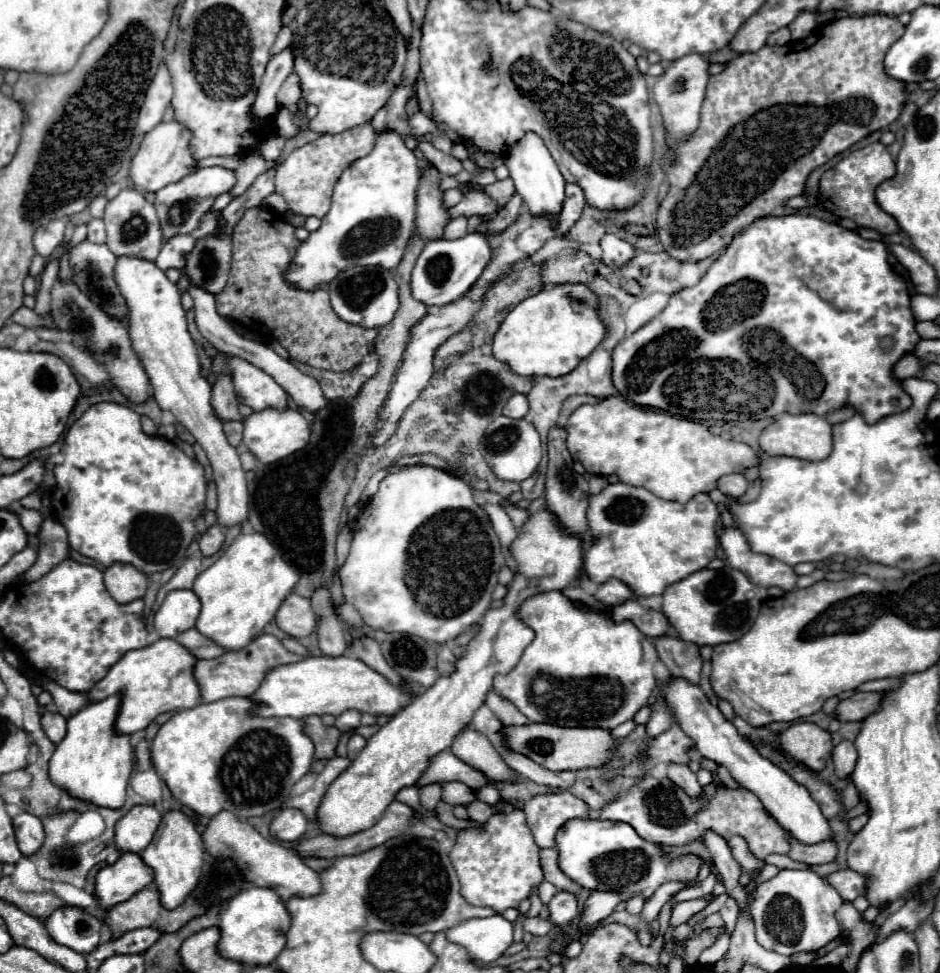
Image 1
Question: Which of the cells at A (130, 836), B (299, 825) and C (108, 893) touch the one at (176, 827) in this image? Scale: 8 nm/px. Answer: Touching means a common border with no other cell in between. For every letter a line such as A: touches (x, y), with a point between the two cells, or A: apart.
A: touches (152, 836)
B: apart
C: touches (147, 868)

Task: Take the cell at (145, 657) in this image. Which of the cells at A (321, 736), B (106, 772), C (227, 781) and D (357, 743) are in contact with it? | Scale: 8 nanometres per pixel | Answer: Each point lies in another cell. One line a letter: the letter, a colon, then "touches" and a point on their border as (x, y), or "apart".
A: apart
B: touches (116, 712)
C: touches (187, 708)
D: apart

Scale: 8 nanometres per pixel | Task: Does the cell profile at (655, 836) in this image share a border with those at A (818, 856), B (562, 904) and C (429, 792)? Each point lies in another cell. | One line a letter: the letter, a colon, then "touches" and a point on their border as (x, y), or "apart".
A: touches (789, 845)
B: apart
C: apart

